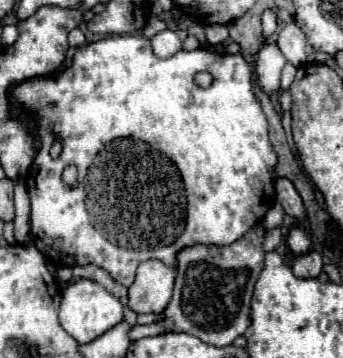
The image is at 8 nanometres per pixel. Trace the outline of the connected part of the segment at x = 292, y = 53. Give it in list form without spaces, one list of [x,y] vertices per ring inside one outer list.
[[[295,23],[283,25],[277,37],[277,45],[291,65],[301,67],[307,63],[307,39]]]

